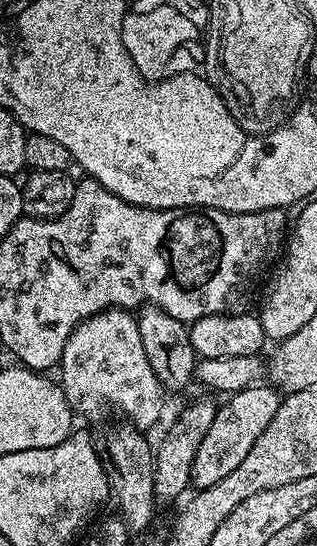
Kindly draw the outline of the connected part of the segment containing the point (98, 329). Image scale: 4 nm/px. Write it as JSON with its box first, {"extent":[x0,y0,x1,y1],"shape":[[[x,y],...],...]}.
{"extent":[59,308,163,431],"shape":[[[107,308],[79,323],[71,339],[67,339],[67,347],[63,347],[59,372],[59,384],[74,414],[97,413],[104,405],[110,405],[142,431],[149,431],[161,417],[163,390],[155,371],[151,371],[151,363],[147,363],[132,312]]]}

